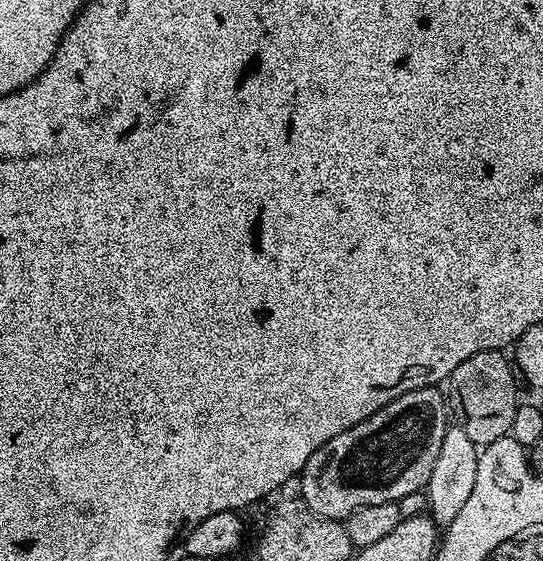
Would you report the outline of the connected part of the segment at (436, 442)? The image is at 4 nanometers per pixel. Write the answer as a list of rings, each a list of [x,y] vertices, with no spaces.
[[[432,386],[415,388],[412,392],[401,394],[369,418],[357,422],[357,426],[337,434],[337,438],[329,438],[329,442],[322,444],[311,455],[309,462],[305,462],[297,480],[298,495],[309,506],[309,510],[313,510],[313,514],[318,516],[343,522],[349,514],[361,510],[361,506],[377,506],[390,500],[398,502],[405,498],[405,494],[420,491],[433,470],[433,462],[437,462],[441,438],[445,438],[449,427],[449,400],[439,391],[438,387]]]

